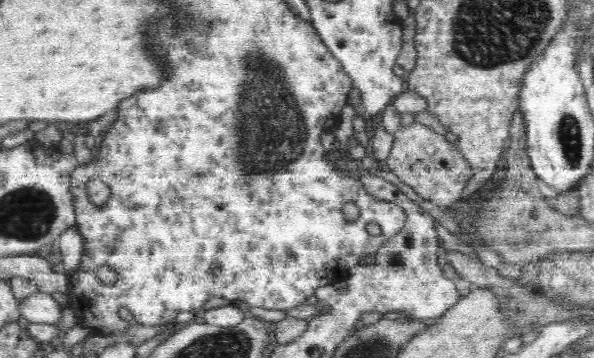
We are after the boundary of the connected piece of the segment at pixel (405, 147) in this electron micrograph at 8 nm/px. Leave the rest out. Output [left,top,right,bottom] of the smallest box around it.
[387,121,472,209]

